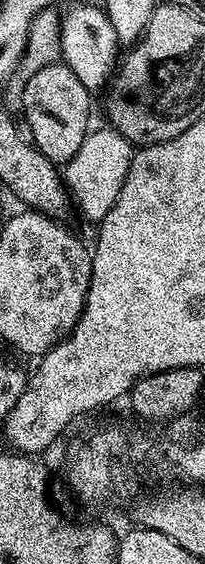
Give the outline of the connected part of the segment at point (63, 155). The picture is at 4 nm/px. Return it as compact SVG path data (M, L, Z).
M55 61L48 66L37 68L30 75L31 77L22 93L22 101L26 105L26 121L28 123L26 127L31 142L38 148L38 151L44 153L56 165L65 164L76 155L90 131L91 90L72 73L69 66L61 61Z

